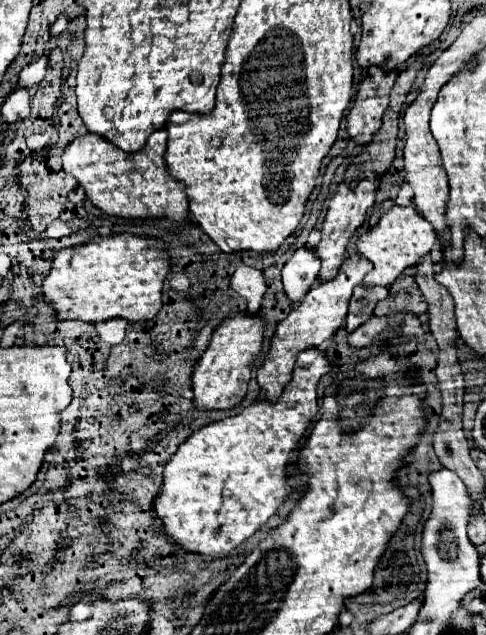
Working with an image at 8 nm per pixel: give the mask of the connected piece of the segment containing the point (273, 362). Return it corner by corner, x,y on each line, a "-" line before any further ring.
346,258
346,262
342,264
342,268
334,280
318,282
318,286
314,286
304,296
304,300
278,324
276,334
274,334
272,344
270,344
270,352
266,356
266,362
256,372
258,386
260,386
260,390
264,390
268,402
276,402
280,398
284,386
290,382
296,356
306,348
320,346
324,340
328,340
332,334
336,334
338,328
344,326
344,318
348,312
348,302
350,302
352,290
354,290
354,286
362,284
364,276
370,270
372,270
372,264
368,264
368,260

